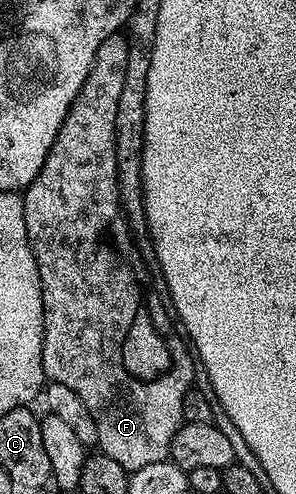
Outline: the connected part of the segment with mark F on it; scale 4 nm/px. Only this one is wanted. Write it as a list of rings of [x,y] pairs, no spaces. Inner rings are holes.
[[[120,33],[105,37],[105,41],[101,43],[101,49],[97,49],[89,77],[85,77],[85,85],[81,85],[81,93],[77,93],[77,97],[57,133],[57,141],[53,141],[53,145],[45,157],[45,165],[41,165],[37,177],[22,192],[22,196],[27,245],[31,248],[35,258],[43,290],[43,374],[50,382],[65,383],[75,390],[77,397],[81,397],[85,409],[89,409],[89,413],[97,425],[98,450],[112,458],[113,461],[117,461],[118,465],[123,466],[130,473],[141,469],[141,465],[153,465],[153,461],[161,461],[170,456],[173,437],[177,433],[177,429],[184,424],[183,402],[186,395],[193,390],[194,383],[191,382],[195,379],[197,363],[193,358],[193,351],[188,340],[181,334],[180,328],[173,322],[172,316],[170,314],[168,314],[169,316],[162,315],[164,300],[161,295],[161,300],[159,300],[158,293],[151,288],[147,267],[143,264],[142,257],[139,256],[139,247],[135,244],[134,237],[131,236],[130,225],[127,224],[128,212],[124,210],[123,202],[119,200],[117,105],[121,102],[121,88],[125,85],[125,69],[128,65],[129,44],[126,34]]]

